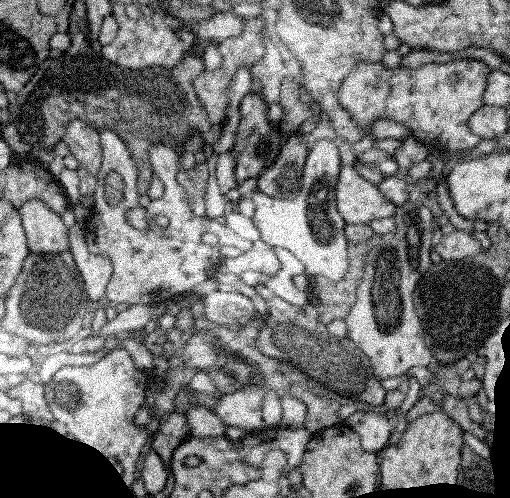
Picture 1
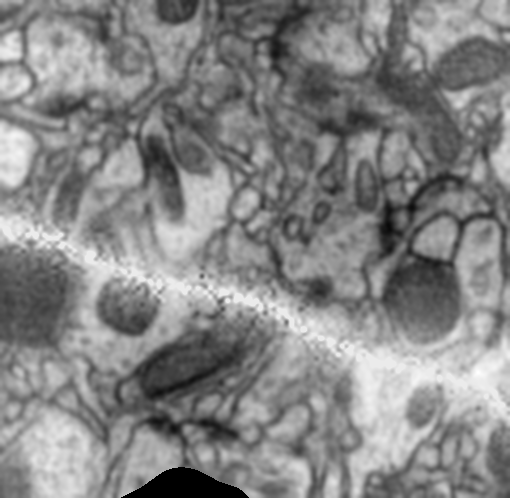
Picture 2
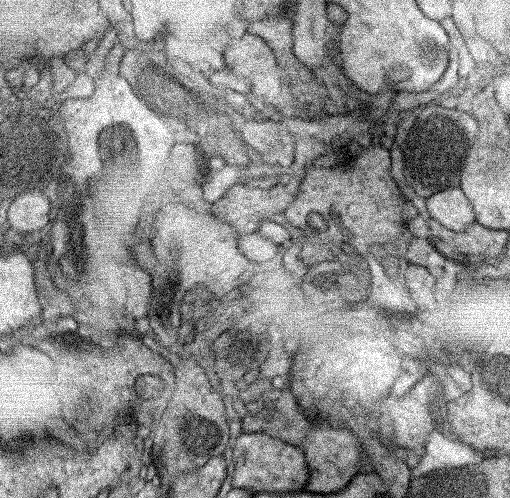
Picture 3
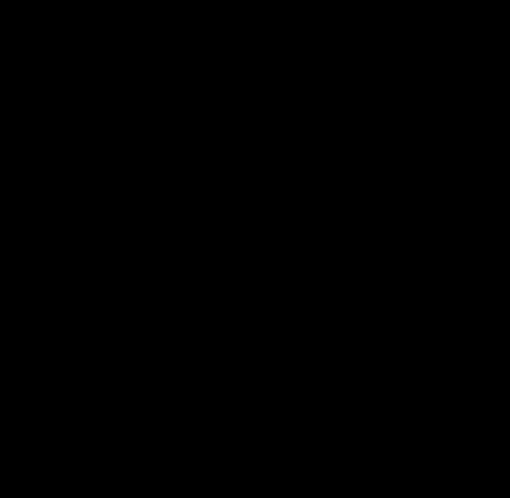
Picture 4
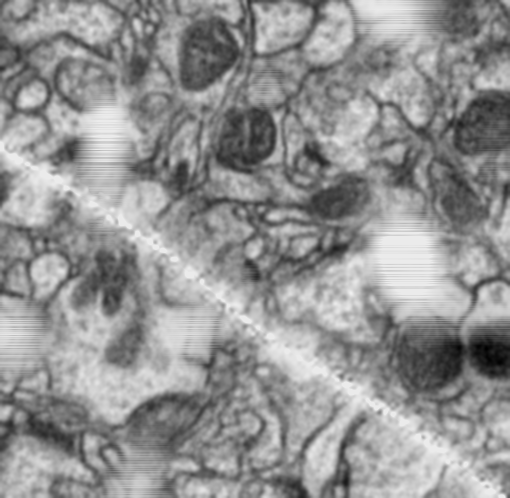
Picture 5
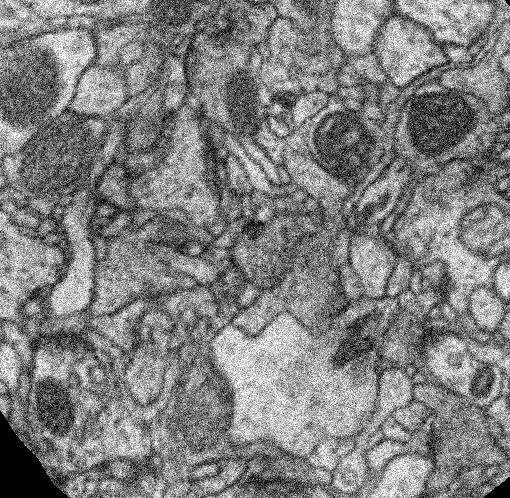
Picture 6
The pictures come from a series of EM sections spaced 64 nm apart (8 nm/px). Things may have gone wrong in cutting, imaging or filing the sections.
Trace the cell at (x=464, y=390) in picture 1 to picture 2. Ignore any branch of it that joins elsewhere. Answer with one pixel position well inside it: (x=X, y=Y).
(x=21, y=389)

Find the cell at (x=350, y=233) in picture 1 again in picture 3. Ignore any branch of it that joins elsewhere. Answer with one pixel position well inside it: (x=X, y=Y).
(x=143, y=254)

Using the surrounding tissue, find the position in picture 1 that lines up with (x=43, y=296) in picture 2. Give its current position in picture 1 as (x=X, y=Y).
(x=443, y=308)

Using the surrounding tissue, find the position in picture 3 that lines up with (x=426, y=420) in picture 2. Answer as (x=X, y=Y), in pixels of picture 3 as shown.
(x=434, y=40)

